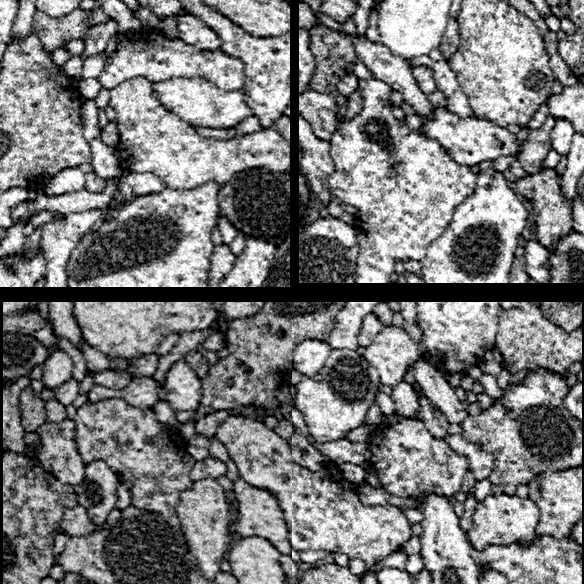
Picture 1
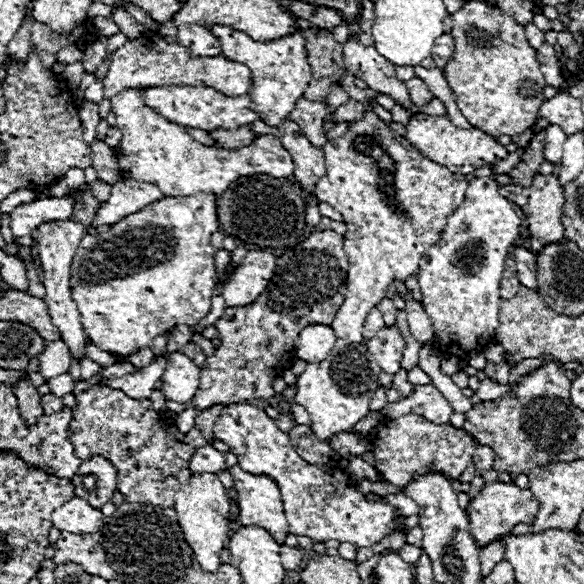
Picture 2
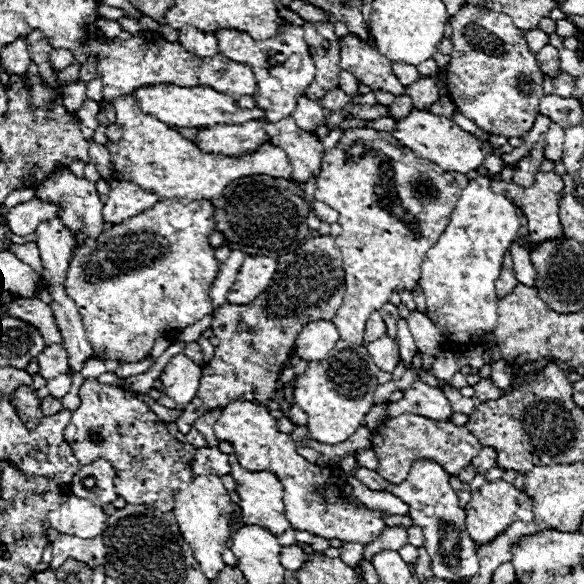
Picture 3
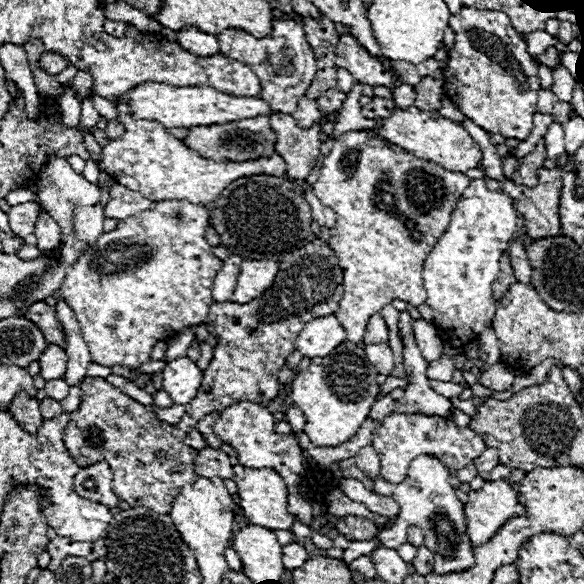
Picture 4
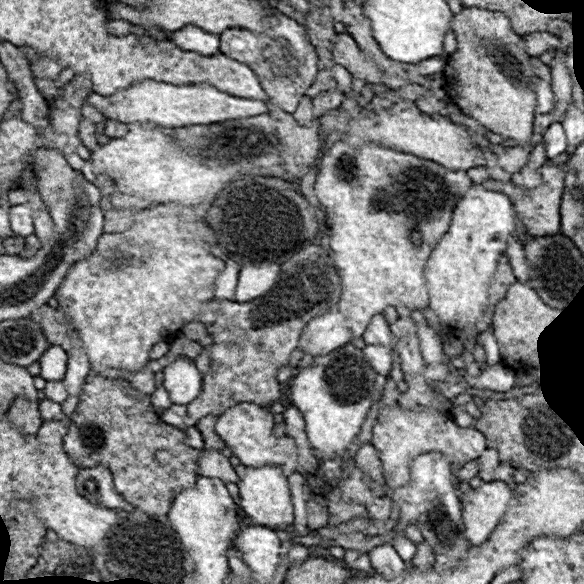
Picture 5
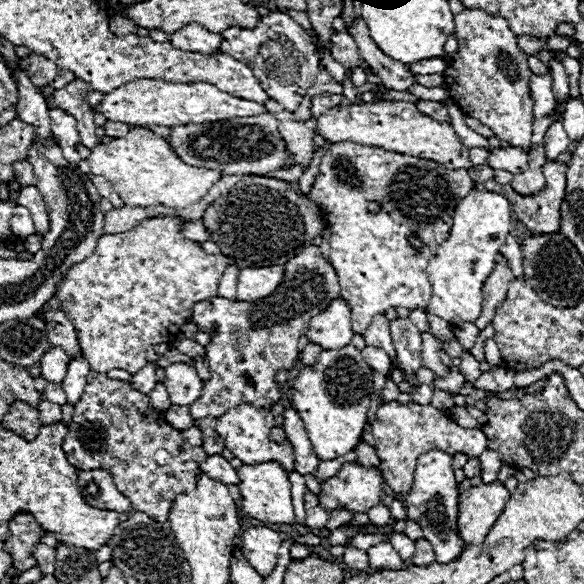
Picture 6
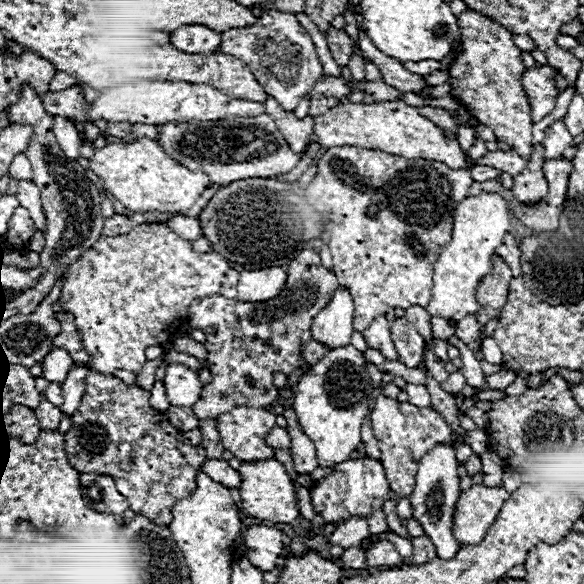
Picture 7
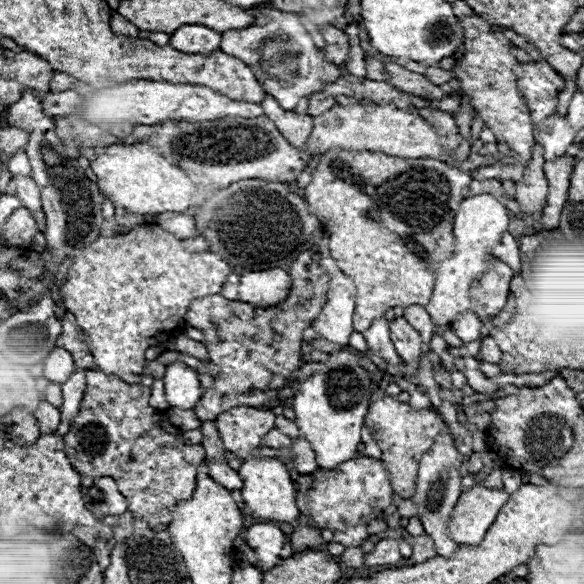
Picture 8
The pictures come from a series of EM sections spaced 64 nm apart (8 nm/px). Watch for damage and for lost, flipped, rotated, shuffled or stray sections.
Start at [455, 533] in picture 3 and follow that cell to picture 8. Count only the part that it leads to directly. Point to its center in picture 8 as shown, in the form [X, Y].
[440, 481]

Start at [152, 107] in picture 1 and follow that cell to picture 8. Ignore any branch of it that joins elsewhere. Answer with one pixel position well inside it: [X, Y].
[139, 180]

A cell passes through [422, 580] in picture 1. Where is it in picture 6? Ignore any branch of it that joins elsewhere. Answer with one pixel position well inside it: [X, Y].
[425, 554]

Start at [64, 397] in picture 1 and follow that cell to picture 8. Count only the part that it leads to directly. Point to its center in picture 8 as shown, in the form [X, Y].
[53, 396]

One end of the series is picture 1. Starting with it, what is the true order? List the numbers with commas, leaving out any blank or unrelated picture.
1, 2, 3, 4, 5, 6, 7, 8

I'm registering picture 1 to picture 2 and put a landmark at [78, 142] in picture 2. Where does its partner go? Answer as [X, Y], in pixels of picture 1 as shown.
[76, 136]

